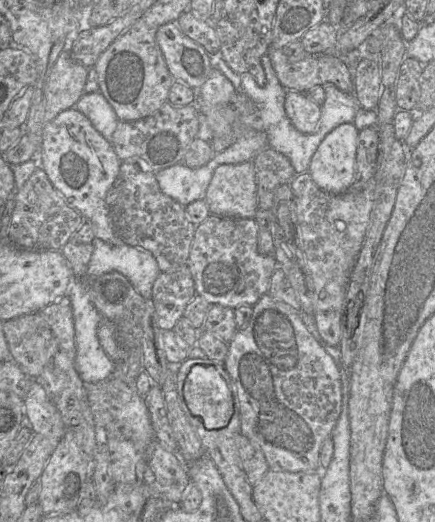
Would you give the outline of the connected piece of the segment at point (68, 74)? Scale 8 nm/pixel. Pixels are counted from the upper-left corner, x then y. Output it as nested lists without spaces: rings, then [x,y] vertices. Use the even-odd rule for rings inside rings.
[[[63,51],[54,64],[45,84],[44,126],[53,120],[60,112],[75,107],[85,93],[85,85],[89,68],[75,62],[69,51]]]

